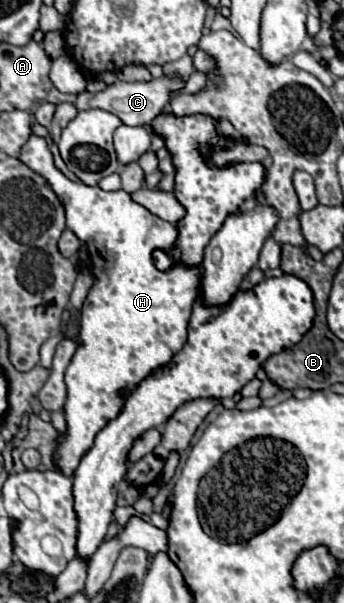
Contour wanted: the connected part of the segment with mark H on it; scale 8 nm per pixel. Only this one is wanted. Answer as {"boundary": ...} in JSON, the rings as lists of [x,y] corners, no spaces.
{"boundary":[[[32,134],[20,152],[20,160],[50,182],[52,190],[58,194],[60,202],[66,208],[66,226],[88,246],[92,262],[90,272],[94,276],[94,284],[84,300],[78,346],[70,366],[66,368],[66,432],[58,434],[54,450],[56,470],[60,474],[66,474],[68,478],[74,478],[74,470],[78,468],[82,454],[86,454],[86,450],[94,446],[94,438],[106,426],[106,422],[114,420],[122,412],[128,394],[138,386],[138,382],[142,382],[142,378],[150,376],[154,370],[158,370],[158,366],[170,362],[170,358],[184,346],[188,320],[192,314],[192,306],[200,294],[204,270],[202,266],[182,266],[182,262],[174,262],[170,270],[158,270],[152,262],[152,252],[174,250],[174,242],[178,240],[178,228],[154,216],[142,204],[134,202],[132,196],[124,190],[106,192],[98,186],[86,186],[82,182],[68,180],[60,170],[56,170],[44,138]]]}

